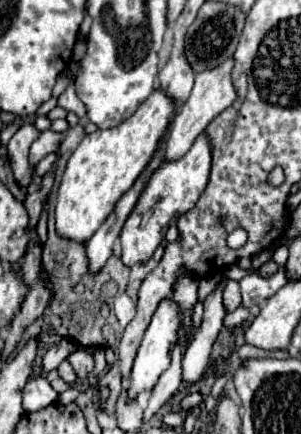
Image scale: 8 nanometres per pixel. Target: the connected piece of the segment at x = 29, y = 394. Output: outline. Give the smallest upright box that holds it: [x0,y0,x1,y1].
[24,377,58,413]

